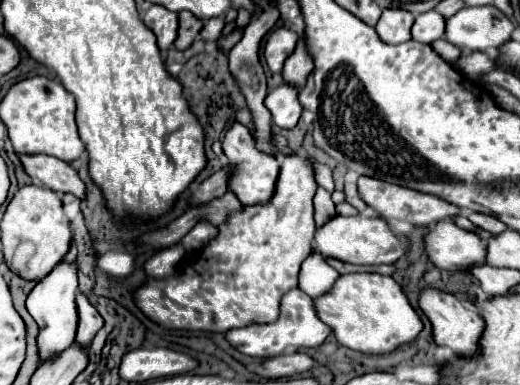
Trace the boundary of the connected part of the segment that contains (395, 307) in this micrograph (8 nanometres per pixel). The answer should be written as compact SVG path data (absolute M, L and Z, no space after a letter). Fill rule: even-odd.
M353 273L341 275L331 291L315 299L321 321L329 323L337 341L349 349L381 355L391 353L405 343L413 343L423 331L419 313L411 307L401 285L387 275Z

